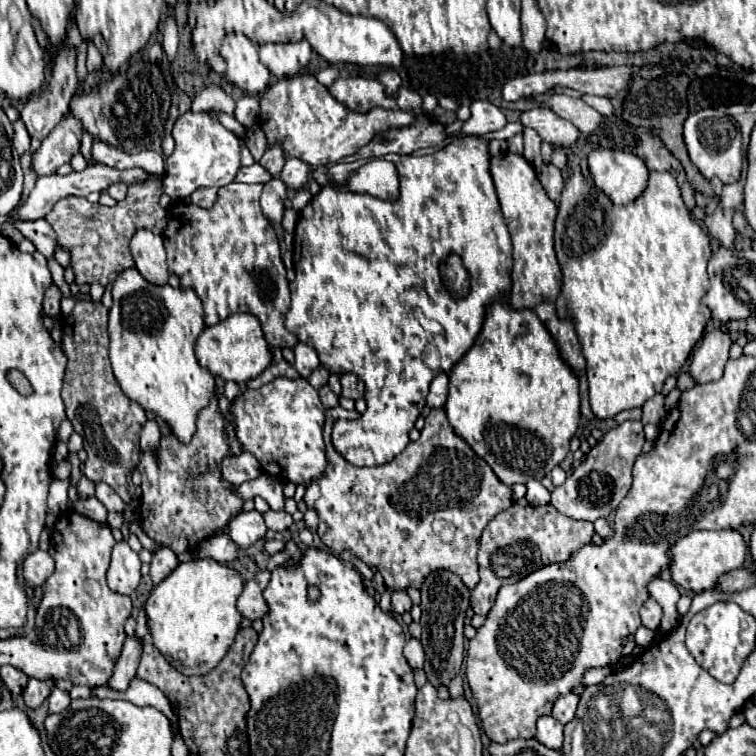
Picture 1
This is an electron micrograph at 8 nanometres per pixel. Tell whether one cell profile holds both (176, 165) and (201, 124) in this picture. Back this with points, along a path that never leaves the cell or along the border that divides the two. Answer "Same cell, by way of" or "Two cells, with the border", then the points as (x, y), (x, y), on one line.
Same cell, by way of (201, 147)

